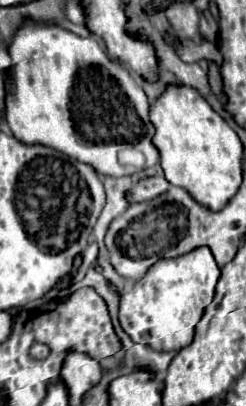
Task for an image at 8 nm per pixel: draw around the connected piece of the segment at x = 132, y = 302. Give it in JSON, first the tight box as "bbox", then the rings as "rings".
{"bbox":[120,246,220,350],"rings":[[[206,246],[180,258],[162,258],[122,296],[120,326],[136,344],[146,344],[154,350],[182,350],[192,342],[194,326],[212,302],[218,280],[220,266]]]}

